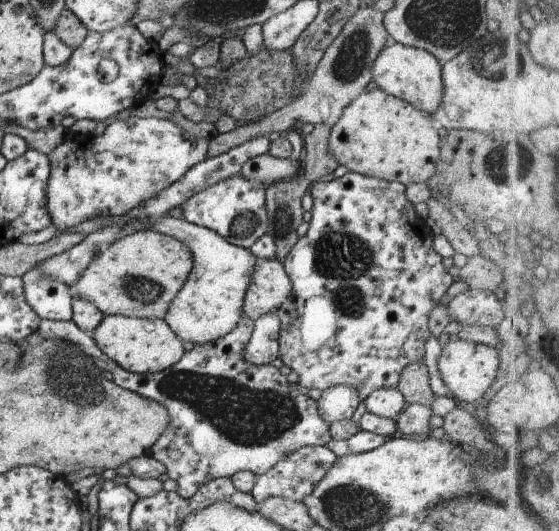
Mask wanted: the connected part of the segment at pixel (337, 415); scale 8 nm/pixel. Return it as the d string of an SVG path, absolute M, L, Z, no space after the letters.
M332 386L325 389L317 401L319 416L329 422L329 425L339 420L347 420L355 414L361 401L359 393L353 387Z

